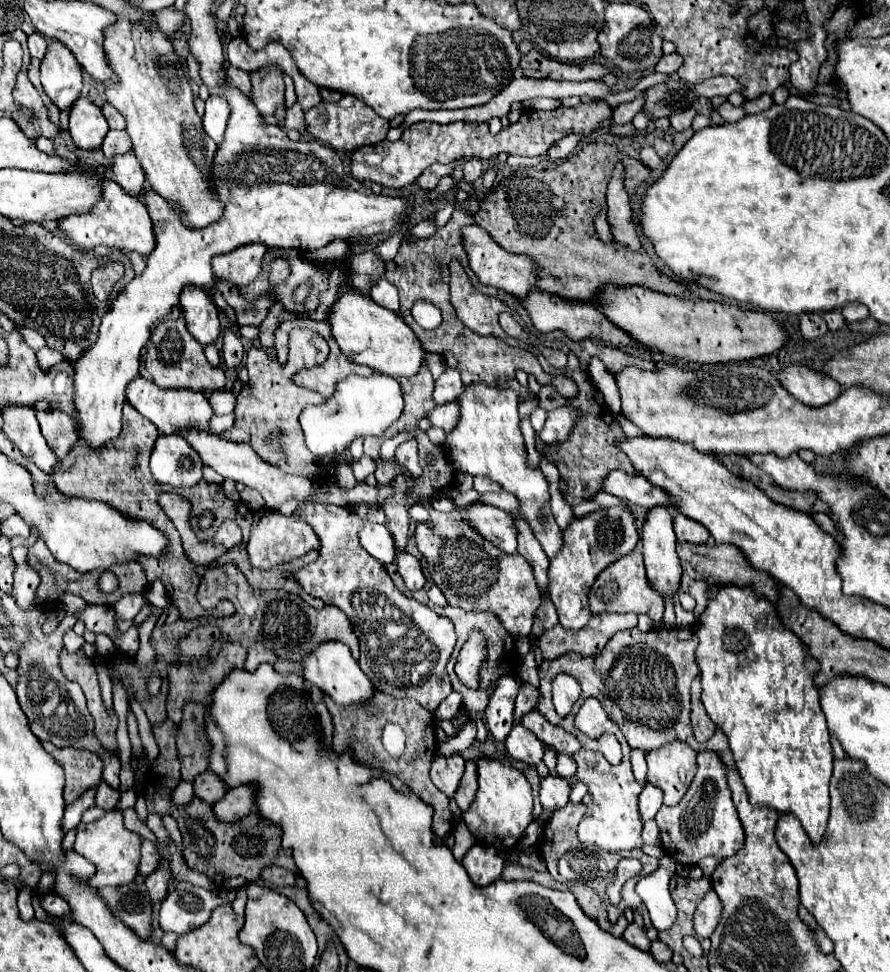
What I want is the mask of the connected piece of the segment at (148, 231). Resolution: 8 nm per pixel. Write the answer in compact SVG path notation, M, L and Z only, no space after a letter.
M107 177L107 181L103 181L103 201L99 201L99 205L95 205L95 209L91 209L91 213L87 215L71 215L63 221L59 221L59 227L81 247L85 249L93 249L97 245L109 245L109 247L119 247L119 249L133 249L141 255L149 255L155 249L155 231L153 231L153 221L147 213L147 207L123 193L123 189L119 189L119 185Z

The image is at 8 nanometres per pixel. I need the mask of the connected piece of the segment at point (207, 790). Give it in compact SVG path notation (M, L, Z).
M205 771L205 773L197 775L195 781L193 781L193 793L195 793L195 797L199 797L201 801L205 801L209 805L219 801L225 791L227 789L225 789L223 781L215 773L211 773L211 771Z

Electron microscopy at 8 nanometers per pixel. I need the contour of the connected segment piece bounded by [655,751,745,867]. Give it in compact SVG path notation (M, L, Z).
M713 751L697 753L697 775L693 777L685 797L675 807L661 807L655 815L659 825L659 837L665 851L681 865L697 865L703 857L713 855L723 861L735 855L745 841L741 821L735 813L731 791L725 779L725 765L717 759Z

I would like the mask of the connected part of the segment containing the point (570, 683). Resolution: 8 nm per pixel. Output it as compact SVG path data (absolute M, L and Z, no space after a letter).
M559 675L553 681L553 699L555 699L555 709L563 709L561 713L565 715L565 709L571 709L573 703L579 699L581 687L571 675Z

